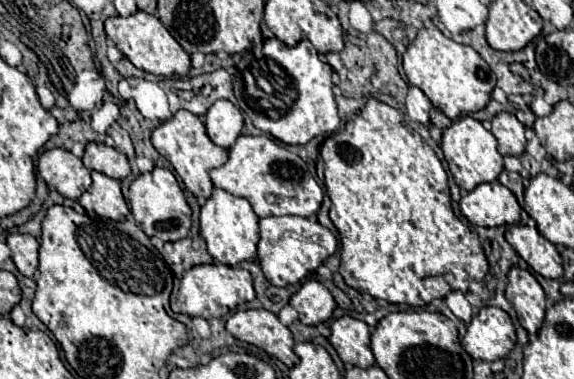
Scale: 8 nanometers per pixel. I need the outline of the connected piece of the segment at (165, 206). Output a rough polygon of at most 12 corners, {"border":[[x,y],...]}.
{"border":[[165,168],[129,186],[137,226],[163,242],[189,234],[191,208]]}

